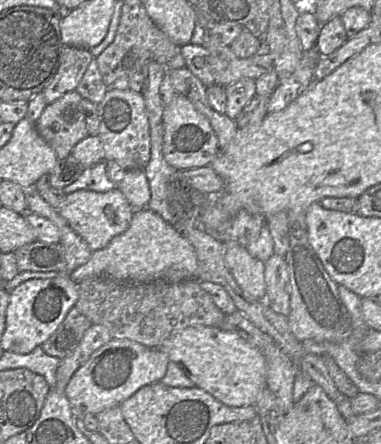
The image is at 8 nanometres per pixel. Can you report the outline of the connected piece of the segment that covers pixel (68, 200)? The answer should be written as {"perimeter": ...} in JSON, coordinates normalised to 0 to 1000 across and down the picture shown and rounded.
{"perimeter":[[[307,423],[278,432],[205,428],[171,439],[150,473],[178,507],[231,550],[241,565],[270,561],[341,507],[352,468]]]}

